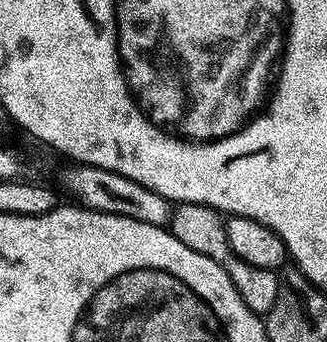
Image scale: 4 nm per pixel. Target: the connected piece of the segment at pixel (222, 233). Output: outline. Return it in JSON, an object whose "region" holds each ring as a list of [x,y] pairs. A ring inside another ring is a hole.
{"region":[[[180,202],[170,211],[169,229],[171,235],[181,240],[181,244],[185,244],[185,248],[193,248],[193,252],[201,252],[201,256],[209,256],[209,260],[221,264],[229,280],[233,280],[237,292],[241,292],[241,300],[249,304],[254,314],[267,315],[281,289],[280,275],[274,270],[262,270],[251,266],[235,255],[233,248],[229,248],[227,224],[220,211],[213,209],[212,206],[202,206],[196,202]]]}

